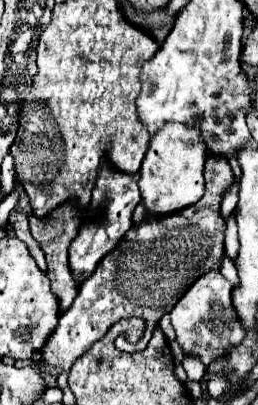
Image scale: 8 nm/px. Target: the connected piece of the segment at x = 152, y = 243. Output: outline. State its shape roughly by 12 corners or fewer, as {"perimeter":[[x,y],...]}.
{"perimeter":[[207,158],[199,202],[133,226],[45,344],[59,376],[121,318],[153,334],[219,270],[233,180]]}

